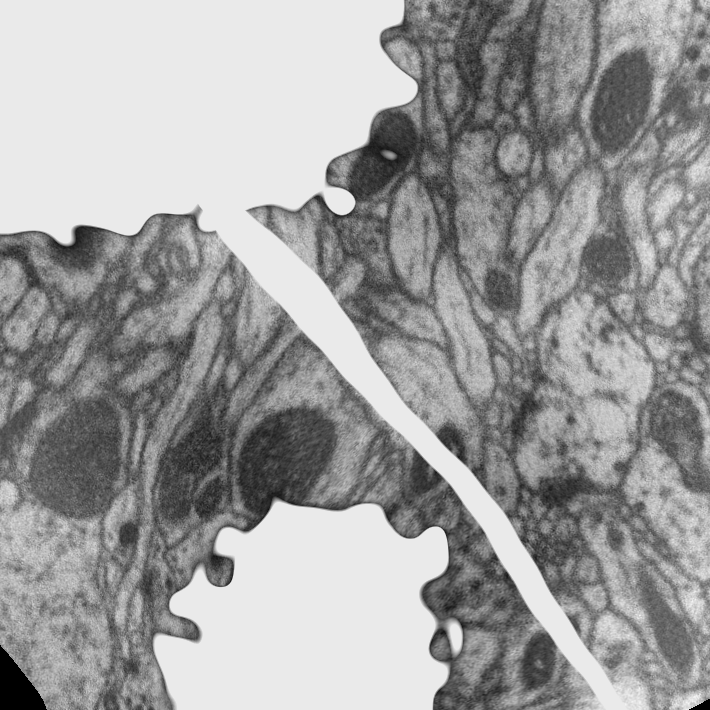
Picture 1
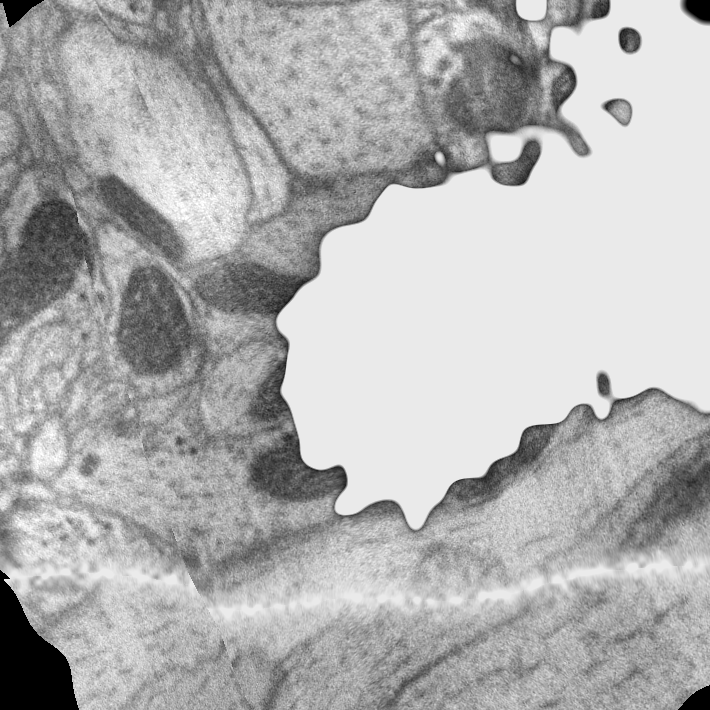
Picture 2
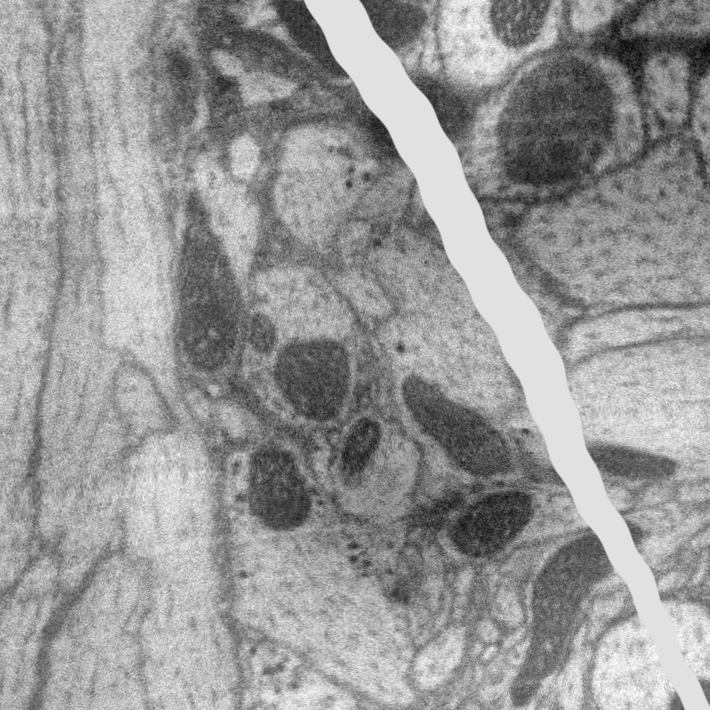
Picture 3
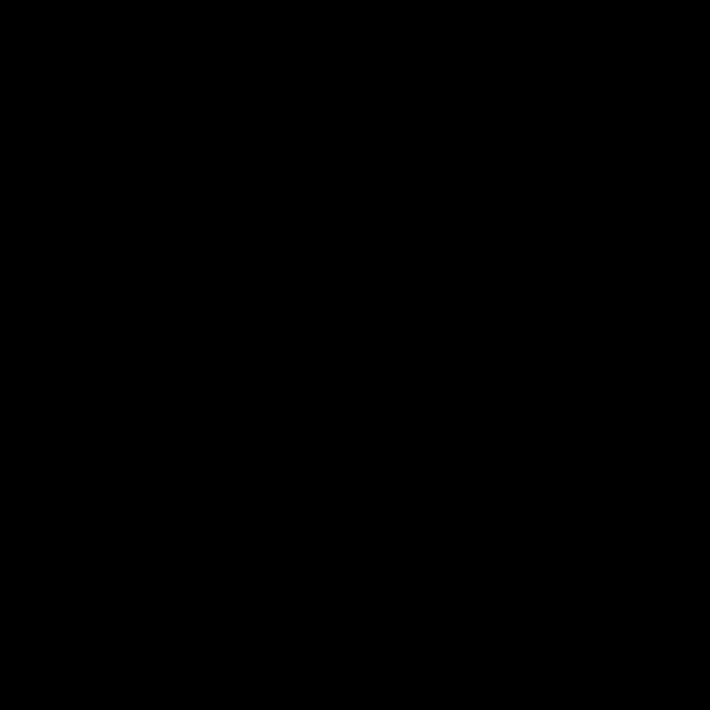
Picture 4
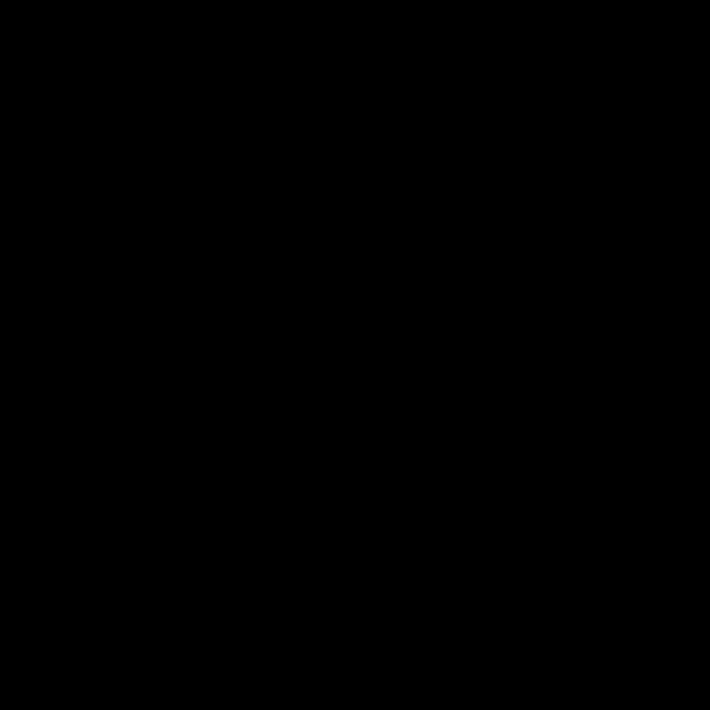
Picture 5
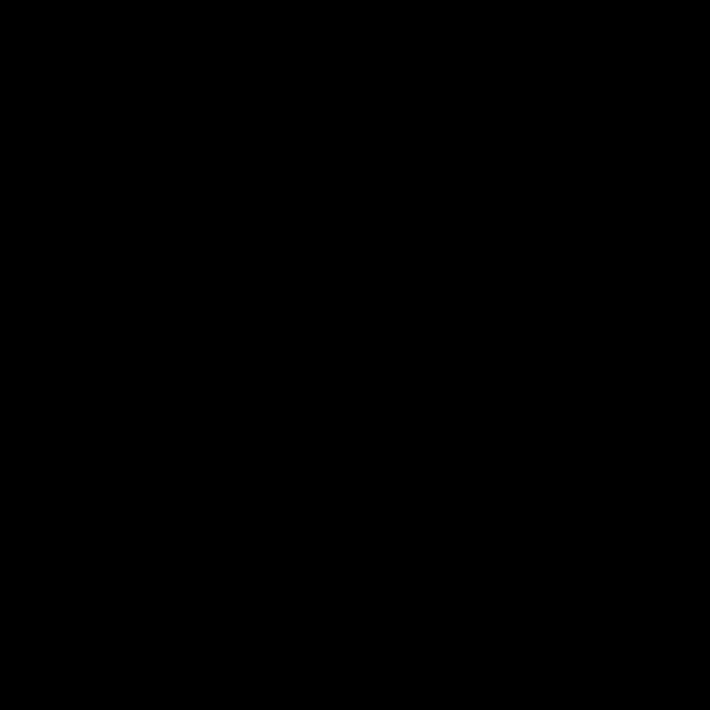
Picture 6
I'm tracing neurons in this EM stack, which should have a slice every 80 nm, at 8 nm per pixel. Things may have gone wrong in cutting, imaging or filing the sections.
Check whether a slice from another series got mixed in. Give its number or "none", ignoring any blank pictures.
1

